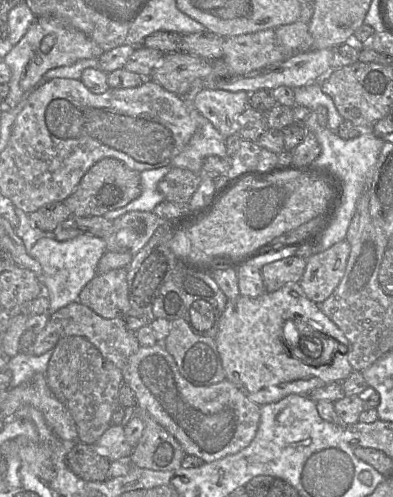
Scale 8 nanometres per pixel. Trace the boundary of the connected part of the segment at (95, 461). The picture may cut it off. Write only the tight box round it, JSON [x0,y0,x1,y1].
[67,442,111,481]

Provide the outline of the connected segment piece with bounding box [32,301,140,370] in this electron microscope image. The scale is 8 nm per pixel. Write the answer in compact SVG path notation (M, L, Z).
M76 301L62 307L50 315L50 319L46 327L37 334L32 347L32 354L40 356L50 350L53 350L59 340L67 336L85 337L100 351L105 359L112 362L121 370L128 359L140 348L135 332L128 329L122 318L103 318L89 307L83 305L79 301Z

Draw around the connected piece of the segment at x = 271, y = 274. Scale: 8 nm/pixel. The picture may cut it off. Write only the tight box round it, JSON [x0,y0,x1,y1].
[261,255,307,292]

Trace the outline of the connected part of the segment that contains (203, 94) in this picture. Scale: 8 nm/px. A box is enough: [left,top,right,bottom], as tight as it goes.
[192,88,249,138]

